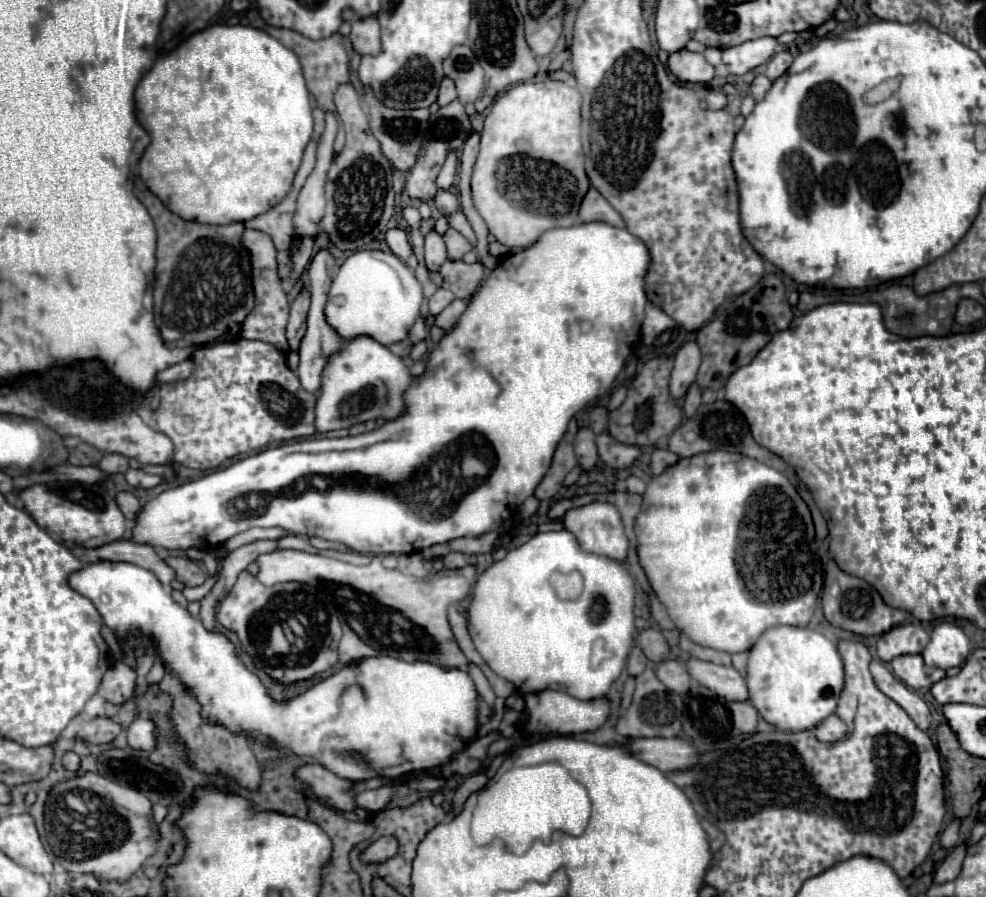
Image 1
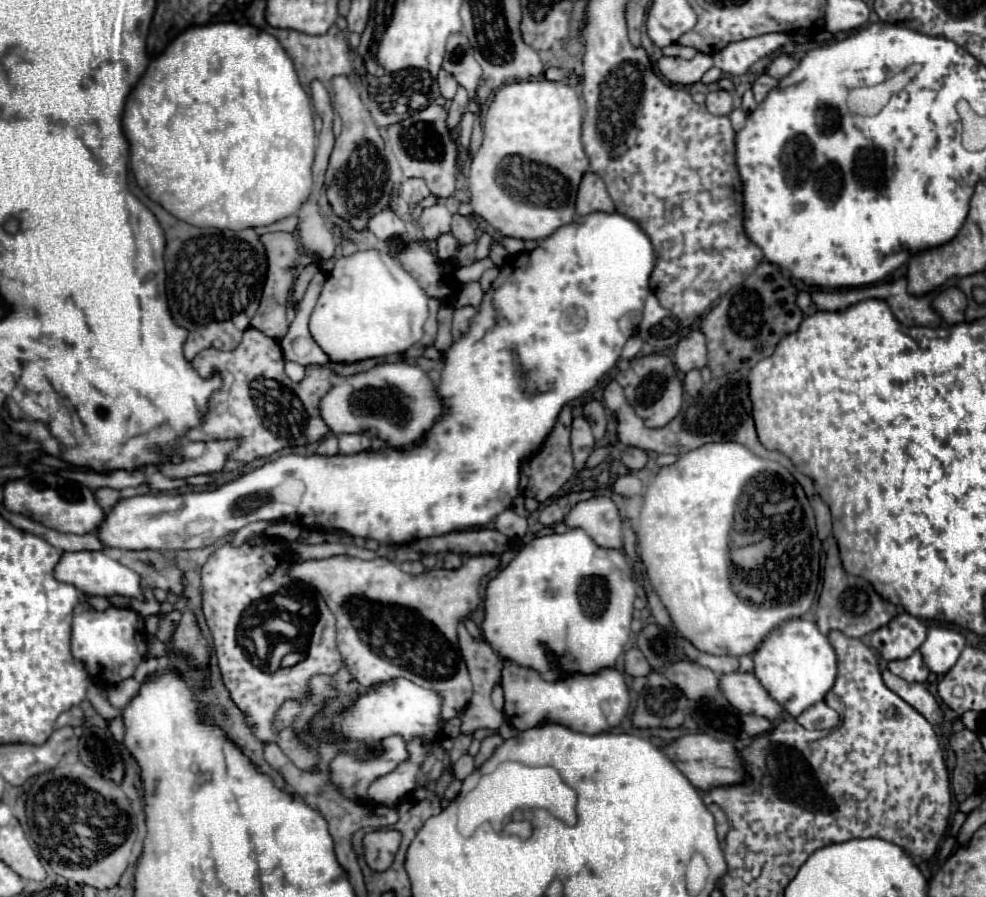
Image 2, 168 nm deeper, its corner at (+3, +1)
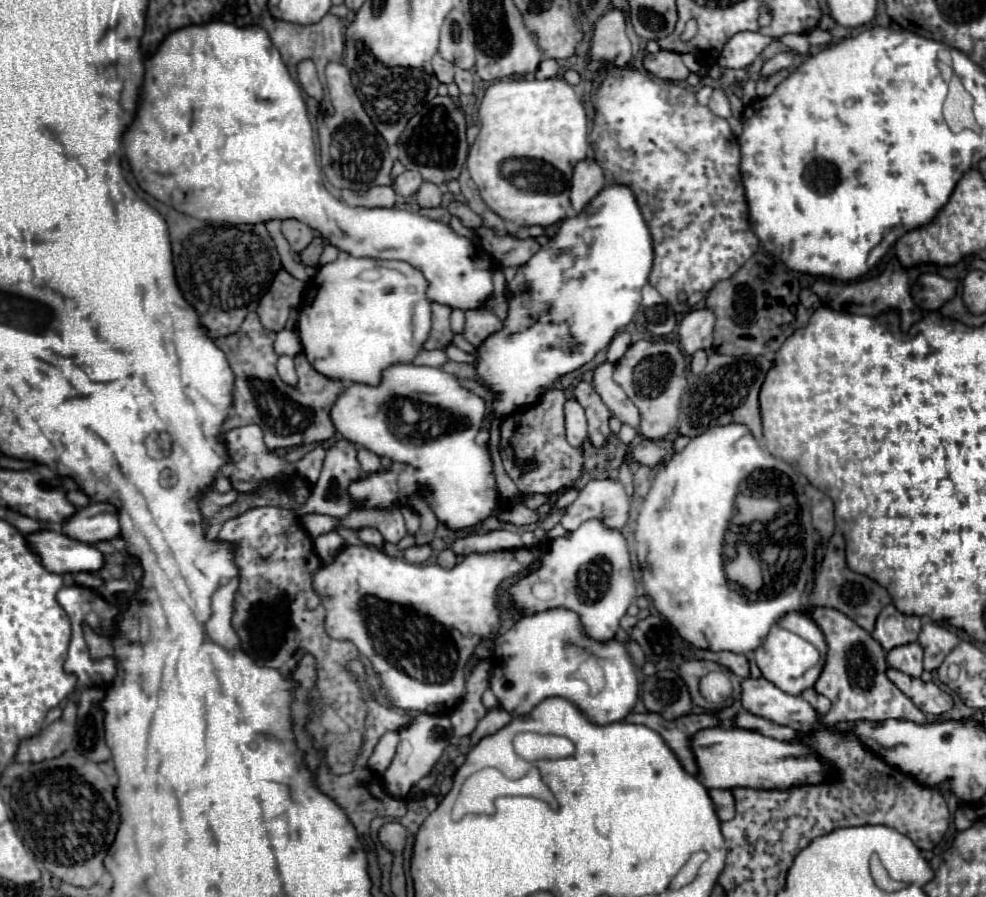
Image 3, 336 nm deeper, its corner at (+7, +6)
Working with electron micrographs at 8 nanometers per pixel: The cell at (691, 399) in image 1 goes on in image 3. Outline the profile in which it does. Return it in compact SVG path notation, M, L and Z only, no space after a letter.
M698 351L698 353L692 355L692 359L690 359L690 371L692 371L692 375L700 375L702 373L702 369L706 365L706 357L708 355L704 351Z

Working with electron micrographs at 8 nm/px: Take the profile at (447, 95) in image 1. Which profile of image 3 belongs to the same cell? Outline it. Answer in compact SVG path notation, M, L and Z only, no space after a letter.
M436 55L434 61L432 61L432 67L434 67L434 73L436 73L436 77L438 77L440 83L450 85L454 81L454 65L450 61L446 61L446 59L442 59L442 57Z

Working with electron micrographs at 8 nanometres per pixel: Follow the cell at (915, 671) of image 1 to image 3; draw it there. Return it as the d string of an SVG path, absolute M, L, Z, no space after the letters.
M918 643L902 645L886 653L886 661L890 667L910 675L910 677L920 677L922 675L922 647Z

